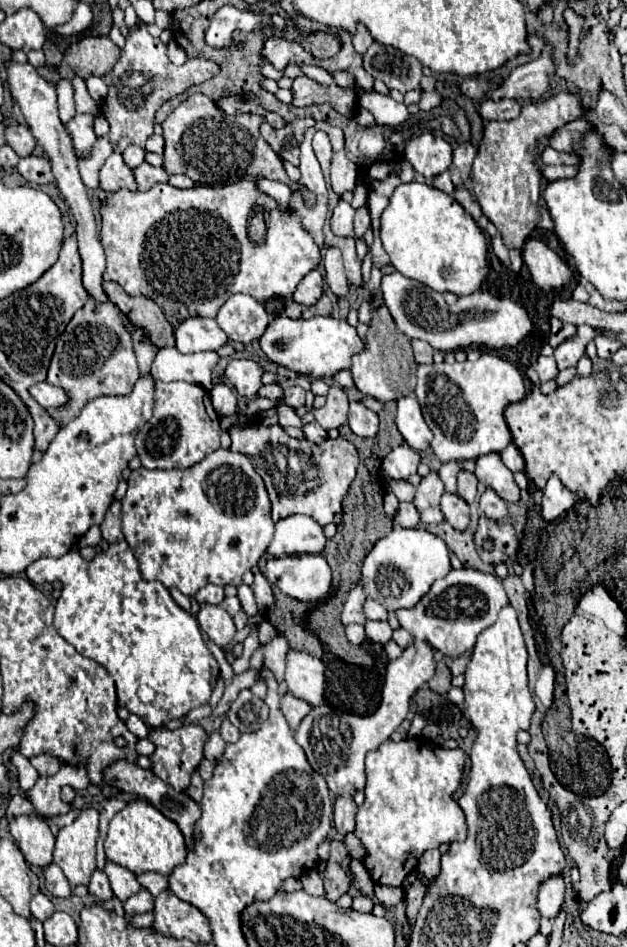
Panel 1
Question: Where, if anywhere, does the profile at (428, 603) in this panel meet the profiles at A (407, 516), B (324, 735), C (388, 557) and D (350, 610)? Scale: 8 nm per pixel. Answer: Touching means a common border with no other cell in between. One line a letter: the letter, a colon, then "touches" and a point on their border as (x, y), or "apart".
A: apart
B: touches (427, 641)
C: touches (426, 593)
D: apart

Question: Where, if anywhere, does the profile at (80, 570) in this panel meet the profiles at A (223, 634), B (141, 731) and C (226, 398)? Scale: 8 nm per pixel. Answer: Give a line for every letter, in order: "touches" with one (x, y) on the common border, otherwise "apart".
A: touches (197, 621)
B: touches (141, 718)
C: apart

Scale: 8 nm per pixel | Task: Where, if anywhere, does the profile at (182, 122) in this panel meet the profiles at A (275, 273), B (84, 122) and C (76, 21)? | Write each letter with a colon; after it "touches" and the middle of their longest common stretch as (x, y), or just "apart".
A: touches (227, 183)
B: apart
C: apart

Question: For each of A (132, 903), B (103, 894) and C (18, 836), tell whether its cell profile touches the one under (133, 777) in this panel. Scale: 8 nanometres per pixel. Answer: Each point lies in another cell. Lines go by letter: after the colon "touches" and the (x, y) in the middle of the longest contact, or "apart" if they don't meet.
A: apart
B: apart
C: apart

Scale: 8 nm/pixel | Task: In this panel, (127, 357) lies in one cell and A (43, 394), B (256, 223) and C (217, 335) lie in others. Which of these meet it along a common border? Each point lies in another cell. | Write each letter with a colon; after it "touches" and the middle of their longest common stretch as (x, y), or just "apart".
A: touches (64, 390)
B: apart
C: apart

